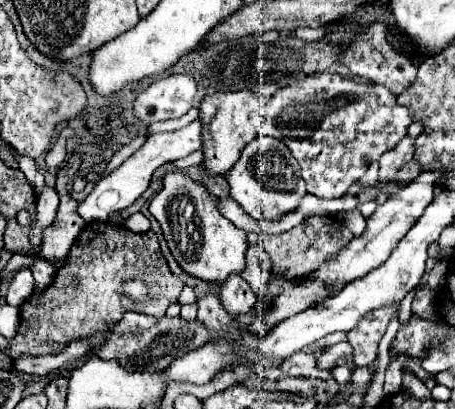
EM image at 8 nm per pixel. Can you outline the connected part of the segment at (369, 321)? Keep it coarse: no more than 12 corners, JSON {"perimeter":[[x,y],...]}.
{"perimeter":[[397,306],[379,308],[347,332],[357,366],[377,358],[377,344]]}

